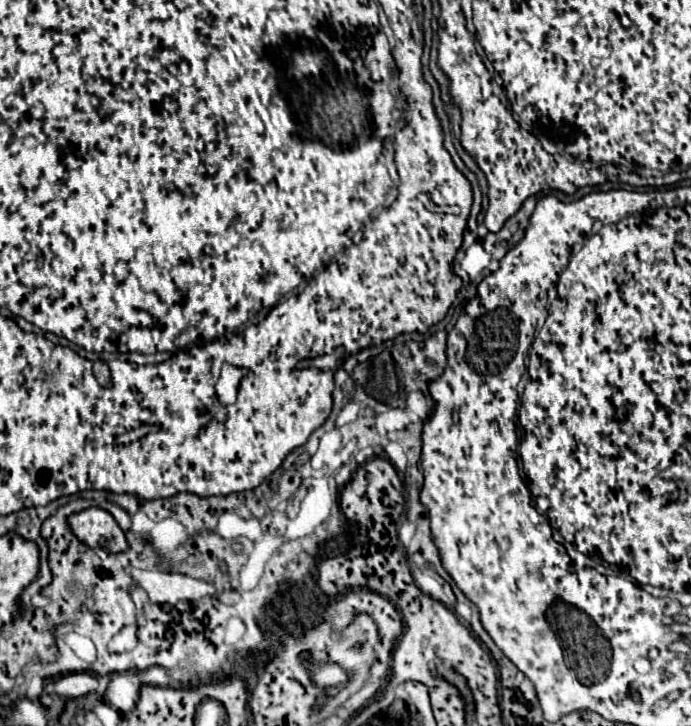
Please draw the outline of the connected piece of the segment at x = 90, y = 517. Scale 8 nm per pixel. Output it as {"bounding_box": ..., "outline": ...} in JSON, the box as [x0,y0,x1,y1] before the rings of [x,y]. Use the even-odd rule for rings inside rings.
{"bounding_box":[69,508,129,554],"outline":[[[87,508],[85,512],[73,514],[69,518],[69,526],[73,528],[75,536],[79,540],[85,540],[85,544],[91,548],[103,548],[111,554],[129,548],[123,530],[107,510]]]}

